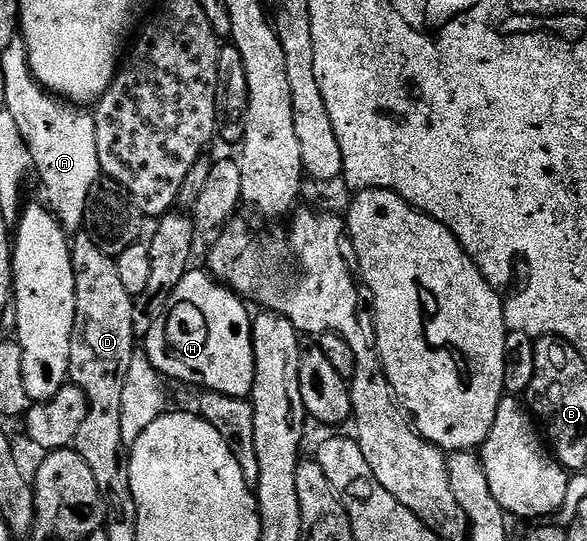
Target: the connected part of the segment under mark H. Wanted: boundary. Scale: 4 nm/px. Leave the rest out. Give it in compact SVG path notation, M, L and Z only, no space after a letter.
M189 271L183 277L183 281L176 287L175 293L171 296L169 308L166 310L165 317L156 323L151 329L151 333L144 338L144 352L148 355L148 359L152 363L152 367L156 367L163 378L174 381L183 381L186 385L203 385L203 390L212 393L223 393L229 397L249 398L252 387L254 386L254 348L252 347L252 335L250 327L252 324L252 313L249 313L247 302L243 300L239 294L225 284L219 283L209 272L195 273Z

